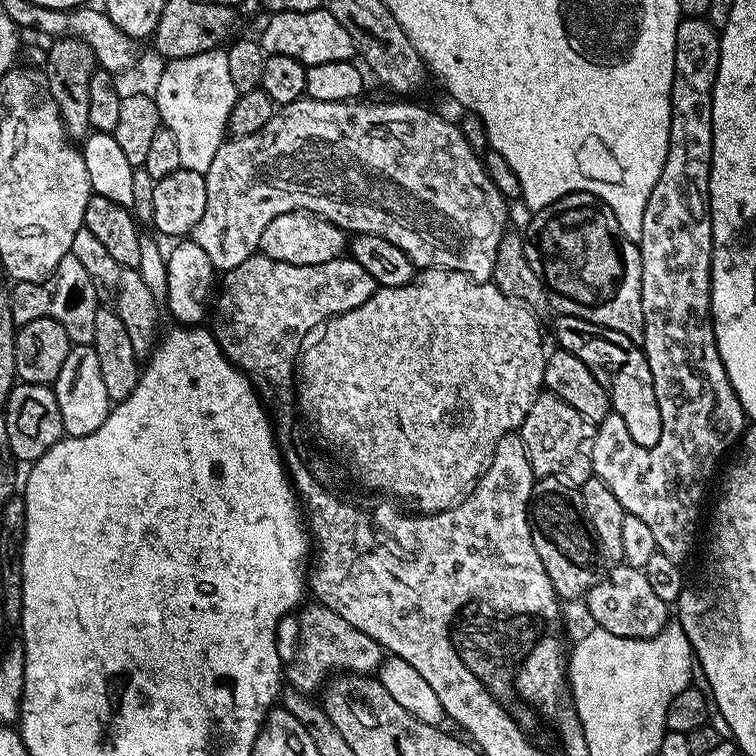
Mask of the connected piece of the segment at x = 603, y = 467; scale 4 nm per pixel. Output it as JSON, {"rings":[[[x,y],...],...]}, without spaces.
{"rings":[[[706,18],[681,19],[676,37],[674,38],[674,82],[672,83],[672,117],[670,118],[670,142],[666,162],[662,166],[662,174],[650,194],[650,202],[646,202],[646,210],[642,214],[642,238],[639,240],[640,257],[642,258],[642,322],[644,323],[644,339],[642,347],[644,357],[648,359],[650,374],[654,378],[654,398],[658,398],[658,410],[662,410],[662,438],[654,446],[643,449],[640,456],[620,456],[620,440],[622,429],[619,423],[605,422],[596,429],[594,446],[592,447],[592,471],[601,476],[610,486],[614,498],[624,508],[627,515],[642,518],[650,534],[654,534],[656,551],[666,554],[666,558],[677,562],[692,552],[692,543],[696,540],[696,523],[700,520],[700,503],[704,500],[704,491],[708,488],[708,479],[716,468],[716,463],[724,455],[733,451],[734,445],[744,435],[746,417],[742,410],[742,402],[738,402],[738,394],[734,394],[734,386],[730,386],[730,378],[726,374],[726,366],[722,366],[722,358],[716,349],[716,339],[712,333],[712,213],[708,210],[708,175],[712,165],[712,87],[718,74],[720,61],[720,32]]]}

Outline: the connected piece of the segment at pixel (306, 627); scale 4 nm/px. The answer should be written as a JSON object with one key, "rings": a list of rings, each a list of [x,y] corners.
{"rings":[[[312,602],[312,605],[301,607],[298,615],[300,615],[300,649],[296,652],[296,664],[300,668],[336,668],[332,670],[339,670],[344,674],[372,674],[377,671],[381,665],[381,661],[384,660],[386,653],[383,648],[380,647],[379,642],[374,638],[370,638],[370,634],[362,634],[362,630],[356,629],[354,626],[350,626],[350,622],[346,622],[346,618],[342,618],[342,614],[334,614],[334,610],[330,610],[327,606],[319,602]]]}

